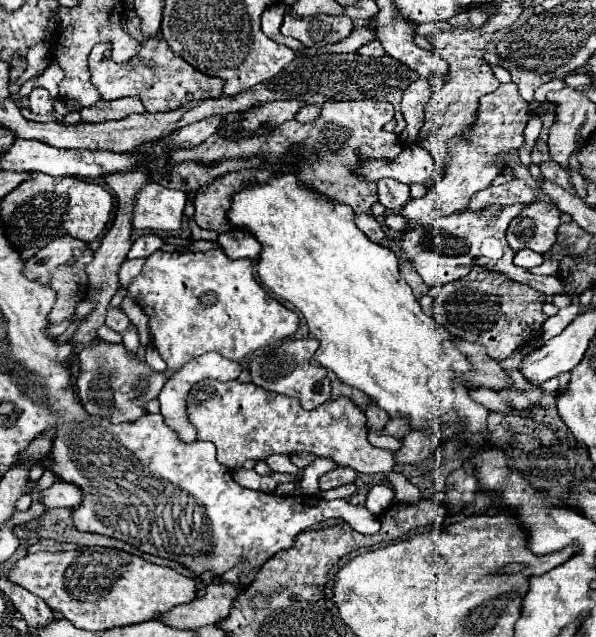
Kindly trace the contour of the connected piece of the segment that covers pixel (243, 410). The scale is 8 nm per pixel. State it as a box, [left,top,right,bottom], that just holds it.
[188,380,420,504]

